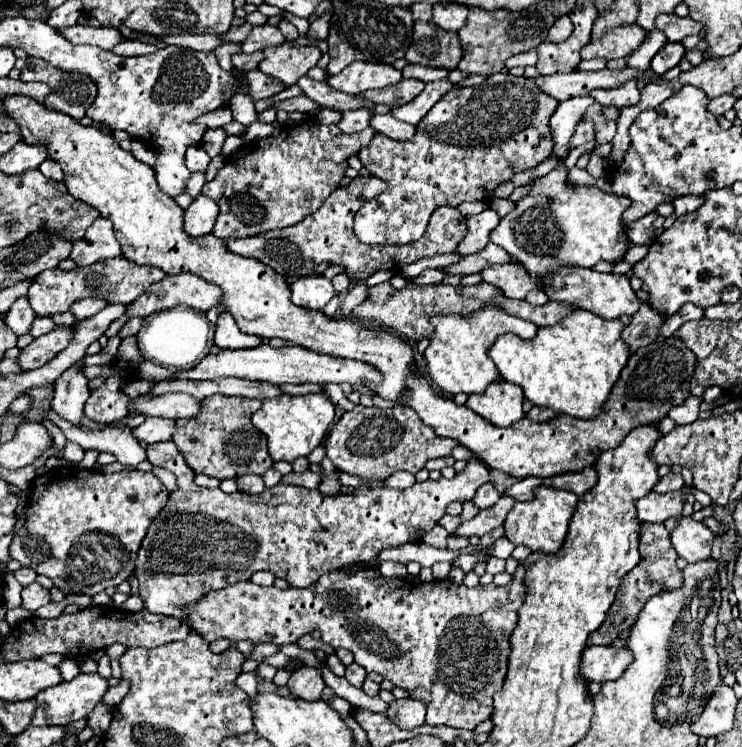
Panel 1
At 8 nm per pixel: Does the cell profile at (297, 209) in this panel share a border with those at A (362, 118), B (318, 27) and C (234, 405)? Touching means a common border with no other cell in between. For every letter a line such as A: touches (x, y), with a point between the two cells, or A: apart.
A: touches (350, 133)
B: apart
C: apart

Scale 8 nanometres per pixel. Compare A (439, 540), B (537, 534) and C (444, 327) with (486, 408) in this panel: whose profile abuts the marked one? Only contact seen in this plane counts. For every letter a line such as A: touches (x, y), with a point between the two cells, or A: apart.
A: apart
B: apart
C: touches (485, 389)

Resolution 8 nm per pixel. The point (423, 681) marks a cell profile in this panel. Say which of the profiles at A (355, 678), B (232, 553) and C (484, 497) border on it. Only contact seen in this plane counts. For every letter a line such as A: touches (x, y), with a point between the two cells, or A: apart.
A: touches (361, 666)
B: touches (219, 589)
C: apart

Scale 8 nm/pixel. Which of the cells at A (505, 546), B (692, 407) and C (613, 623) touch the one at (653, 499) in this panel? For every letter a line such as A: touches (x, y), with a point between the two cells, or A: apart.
A: apart
B: apart
C: touches (651, 522)

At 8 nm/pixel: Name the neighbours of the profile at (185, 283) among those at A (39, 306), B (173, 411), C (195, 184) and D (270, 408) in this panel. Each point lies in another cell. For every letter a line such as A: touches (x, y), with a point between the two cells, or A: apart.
A: touches (147, 289)
B: apart
C: apart
D: apart

